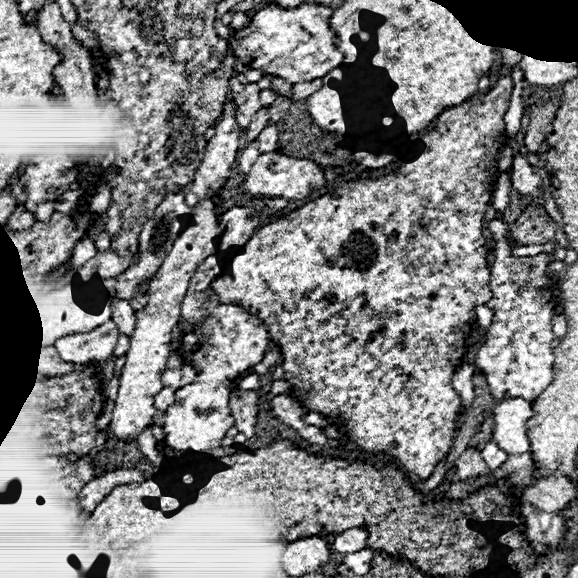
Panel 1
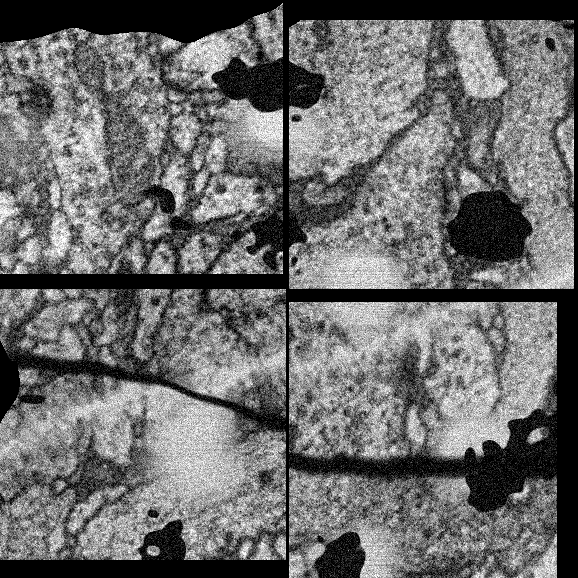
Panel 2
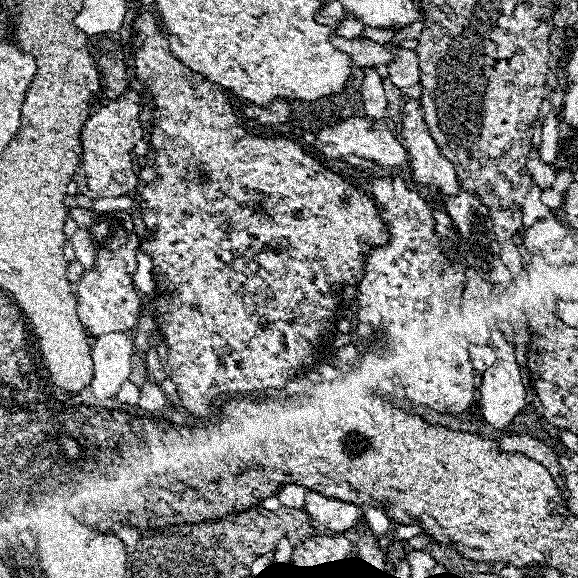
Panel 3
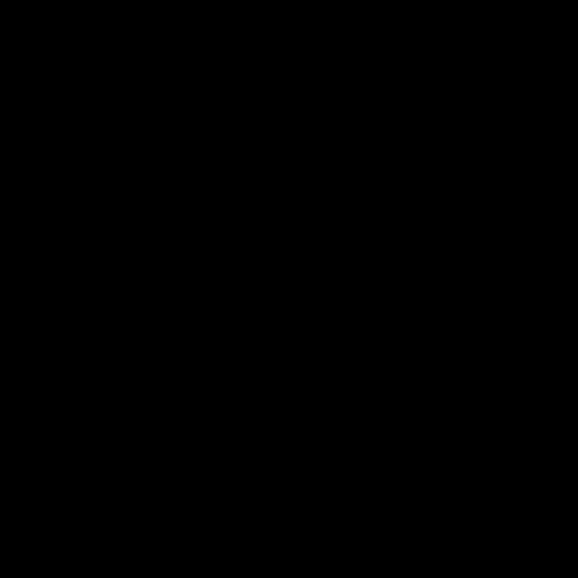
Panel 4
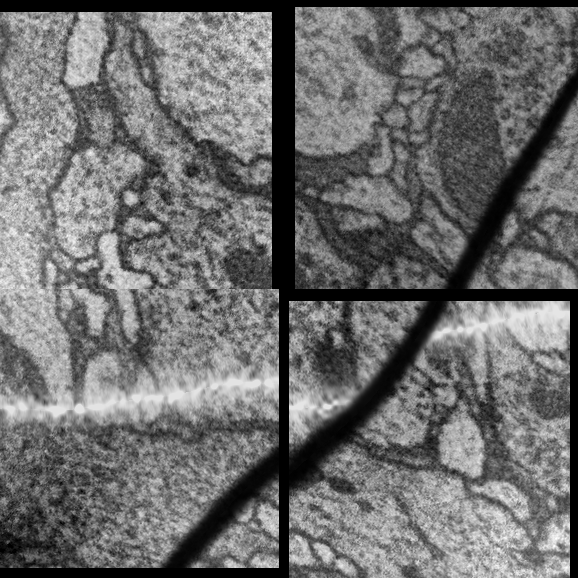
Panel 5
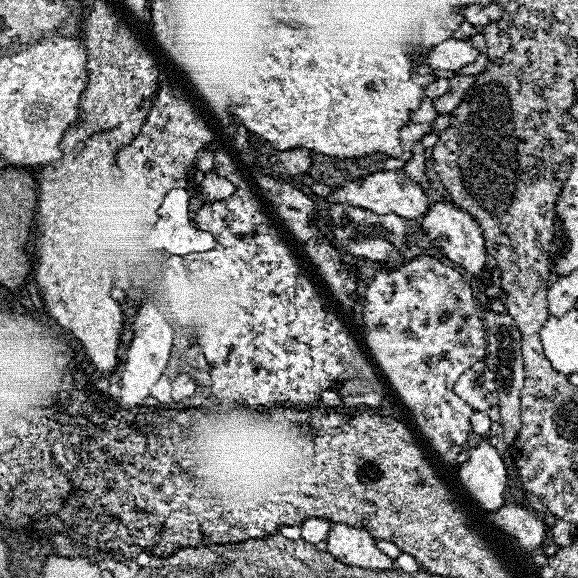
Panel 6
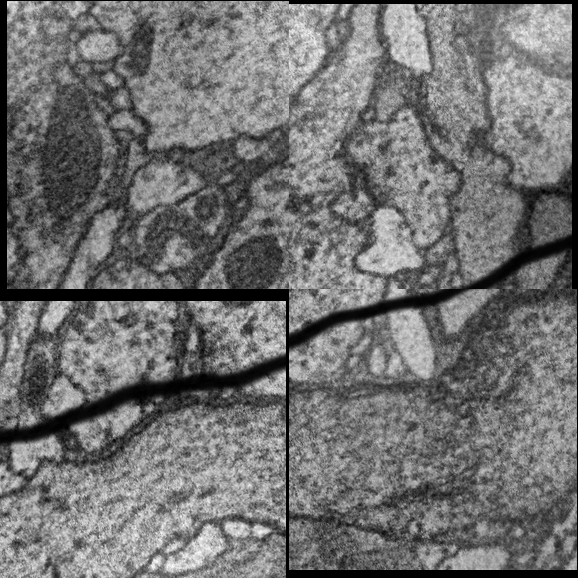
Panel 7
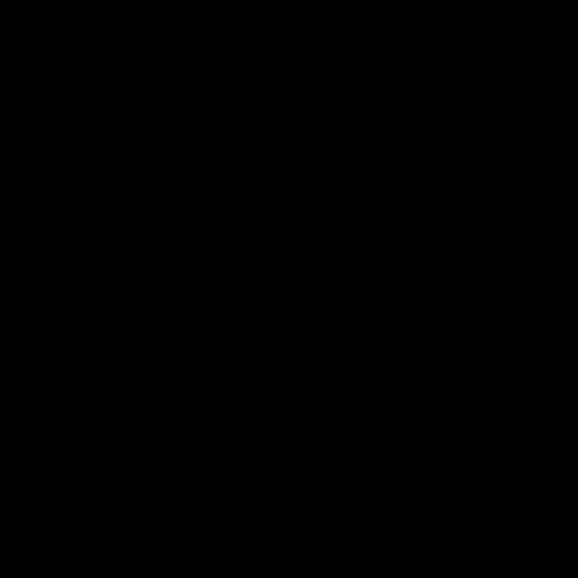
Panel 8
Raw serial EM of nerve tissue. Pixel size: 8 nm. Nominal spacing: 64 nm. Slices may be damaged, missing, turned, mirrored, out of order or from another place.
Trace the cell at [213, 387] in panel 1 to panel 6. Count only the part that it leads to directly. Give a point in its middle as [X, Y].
[424, 336]

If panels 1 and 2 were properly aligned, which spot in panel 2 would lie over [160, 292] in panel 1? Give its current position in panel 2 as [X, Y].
[136, 321]

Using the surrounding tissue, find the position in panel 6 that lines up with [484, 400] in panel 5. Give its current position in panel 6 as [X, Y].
[511, 421]

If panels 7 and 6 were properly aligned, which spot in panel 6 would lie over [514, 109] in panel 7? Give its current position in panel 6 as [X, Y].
[57, 89]

